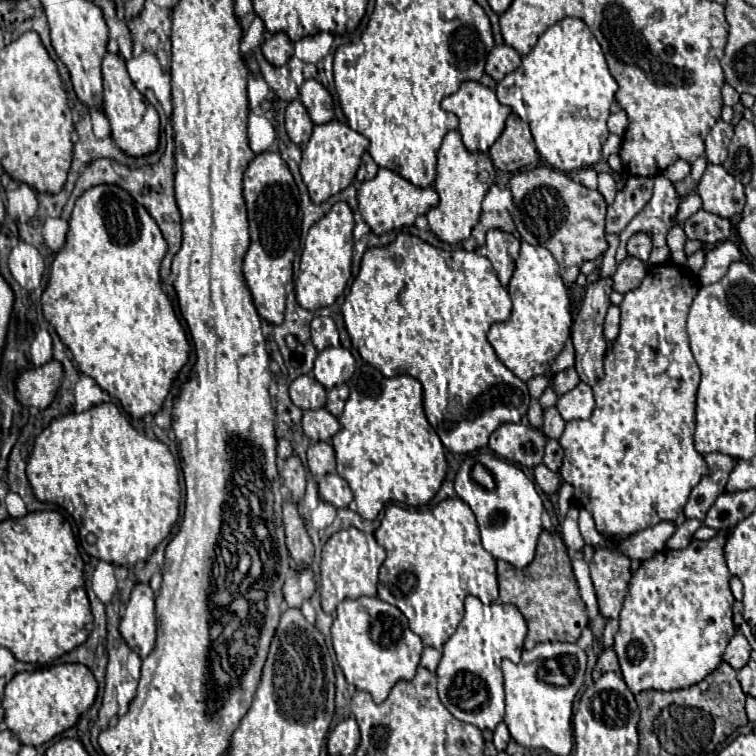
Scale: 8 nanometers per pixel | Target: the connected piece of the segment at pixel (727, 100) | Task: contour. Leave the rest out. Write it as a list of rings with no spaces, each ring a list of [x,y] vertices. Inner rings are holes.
[[[724,84],[724,88],[722,88],[722,102],[726,106],[736,106],[740,102],[740,94],[730,84]]]

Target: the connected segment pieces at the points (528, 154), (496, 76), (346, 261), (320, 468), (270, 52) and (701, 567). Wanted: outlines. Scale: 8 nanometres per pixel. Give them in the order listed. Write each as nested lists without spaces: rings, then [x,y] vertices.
[[[516,114],[508,116],[502,136],[490,148],[490,158],[496,168],[510,172],[518,172],[538,164],[540,154],[536,150],[530,128]]]
[[[494,46],[486,60],[486,74],[498,84],[506,74],[514,72],[522,64],[518,52],[510,46]]]
[[[336,202],[332,210],[320,218],[308,232],[300,262],[300,276],[296,280],[296,300],[306,310],[318,310],[334,304],[334,300],[344,292],[346,282],[350,280],[352,264],[352,228],[354,218],[346,202]]]
[[[316,442],[308,448],[308,468],[314,476],[330,474],[336,470],[334,448],[330,442]]]
[[[280,32],[280,34],[270,36],[262,44],[262,52],[272,66],[284,66],[290,60],[290,56],[294,54],[294,44],[288,40],[288,36],[284,32]]]
[[[722,532],[720,536],[712,538],[712,540],[692,540],[688,548],[684,550],[662,550],[658,552],[656,556],[652,556],[650,560],[644,560],[640,564],[640,568],[632,574],[632,580],[630,580],[630,586],[628,586],[628,594],[624,598],[624,606],[622,606],[622,612],[620,612],[620,630],[616,632],[616,638],[614,638],[614,652],[620,660],[620,670],[622,670],[622,678],[626,682],[626,686],[630,688],[632,694],[638,694],[638,692],[644,692],[644,690],[662,690],[662,692],[670,692],[670,690],[678,690],[678,688],[688,688],[692,684],[698,684],[702,682],[708,674],[712,674],[718,664],[722,662],[722,654],[730,642],[730,638],[736,634],[736,626],[734,626],[734,620],[732,620],[732,604],[734,604],[734,596],[730,592],[730,570],[726,566],[726,560],[724,560],[724,542],[726,542],[726,532]]]

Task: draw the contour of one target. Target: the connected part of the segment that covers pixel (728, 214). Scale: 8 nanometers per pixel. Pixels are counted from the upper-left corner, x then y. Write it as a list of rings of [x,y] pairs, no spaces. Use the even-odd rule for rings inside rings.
[[[710,162],[698,184],[698,196],[702,198],[702,208],[706,212],[728,220],[744,208],[744,184],[730,176],[722,166]]]

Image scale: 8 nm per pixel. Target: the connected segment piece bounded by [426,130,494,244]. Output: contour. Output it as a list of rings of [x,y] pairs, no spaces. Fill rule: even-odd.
[[[448,132],[444,136],[444,142],[438,150],[438,170],[436,170],[436,180],[434,180],[434,188],[440,196],[440,202],[436,208],[432,208],[426,218],[430,224],[430,230],[434,232],[434,236],[440,242],[446,244],[462,244],[464,240],[470,238],[472,228],[478,224],[480,214],[482,214],[482,200],[490,188],[490,182],[480,184],[476,180],[480,170],[490,170],[490,174],[494,174],[494,168],[490,164],[490,160],[484,154],[472,154],[466,150],[466,146],[462,144],[462,138],[458,132]]]

